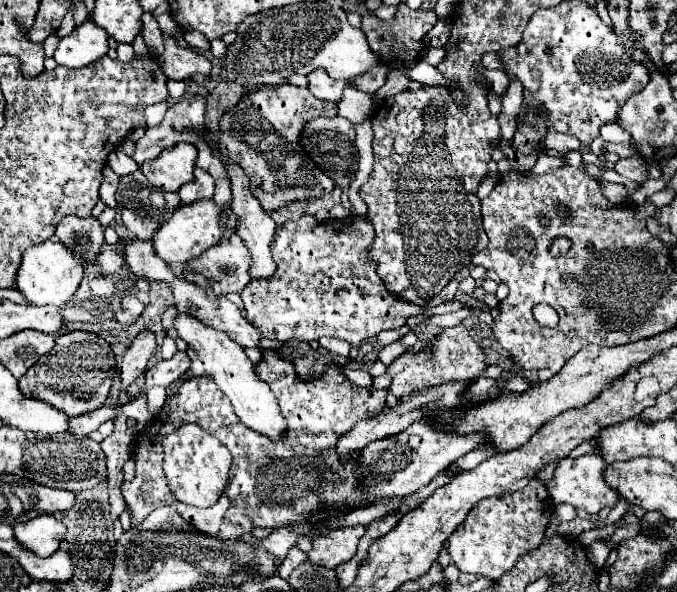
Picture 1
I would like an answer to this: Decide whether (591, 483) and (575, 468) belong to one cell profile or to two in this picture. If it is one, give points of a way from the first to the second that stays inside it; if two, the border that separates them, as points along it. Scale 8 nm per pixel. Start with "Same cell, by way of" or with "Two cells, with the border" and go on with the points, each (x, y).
Same cell, by way of (581, 480)

